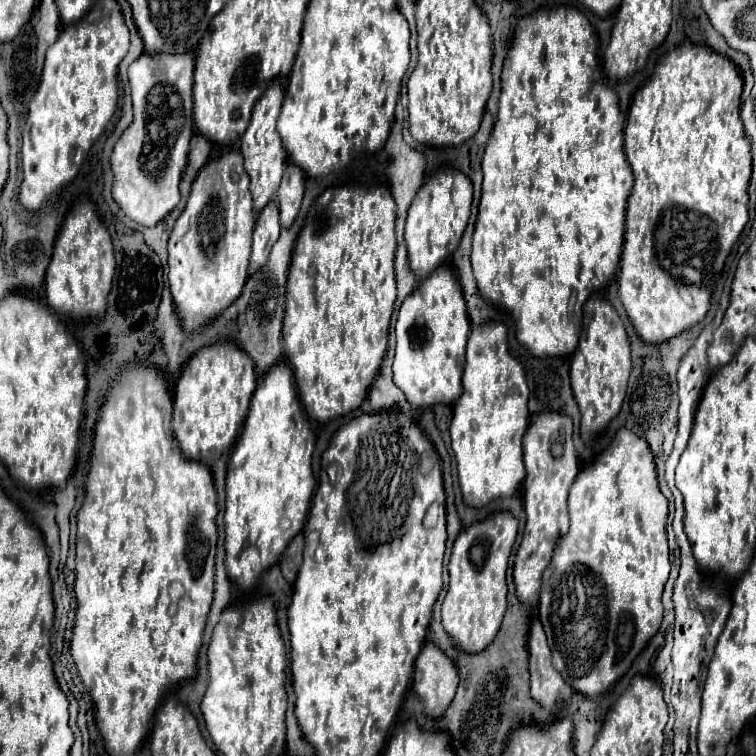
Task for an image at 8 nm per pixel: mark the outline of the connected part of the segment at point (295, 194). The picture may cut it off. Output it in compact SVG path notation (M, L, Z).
M294 164L286 166L284 180L278 190L278 206L280 206L280 222L284 228L294 224L294 218L300 210L304 196L304 174Z

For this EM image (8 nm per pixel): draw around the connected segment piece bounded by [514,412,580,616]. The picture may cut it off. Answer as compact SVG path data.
M546 412L532 420L524 434L524 510L526 510L526 528L522 534L520 548L514 558L514 584L520 602L528 608L530 616L538 608L542 572L552 560L556 542L568 532L568 488L576 480L580 466L572 446L572 420L566 414Z

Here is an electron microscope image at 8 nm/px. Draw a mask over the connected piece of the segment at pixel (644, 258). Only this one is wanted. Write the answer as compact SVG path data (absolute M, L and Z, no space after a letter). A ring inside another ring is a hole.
M684 42L658 62L652 78L636 92L630 104L624 152L634 170L634 188L626 208L626 242L620 260L618 290L636 334L648 344L662 344L704 320L724 262L748 222L752 154L740 120L742 84L742 76L732 60L708 46ZM684 268L700 270L702 280L690 280L682 274Z

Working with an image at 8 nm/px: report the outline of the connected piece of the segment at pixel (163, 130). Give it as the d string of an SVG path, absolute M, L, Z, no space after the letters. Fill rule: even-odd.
M144 54L128 70L134 120L112 150L112 198L120 210L138 224L156 226L180 202L180 180L188 162L190 138L194 134L192 74L194 54Z

